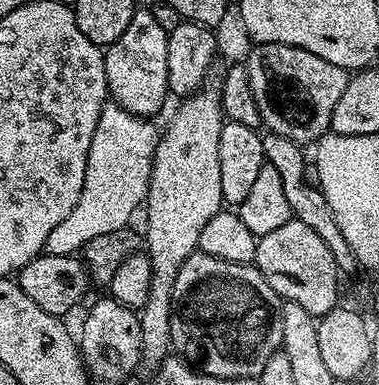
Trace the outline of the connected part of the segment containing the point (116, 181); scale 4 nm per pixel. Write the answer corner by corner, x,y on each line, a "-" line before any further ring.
105,104
95,127
95,136
91,138
79,203
75,203
75,211
71,211
71,215
67,215
67,219
63,219
63,223
47,235
44,252
72,257
80,254
91,239
107,231
117,231
132,222
133,212
142,208
149,190
159,136
159,129
153,123
152,120
137,117
119,104

